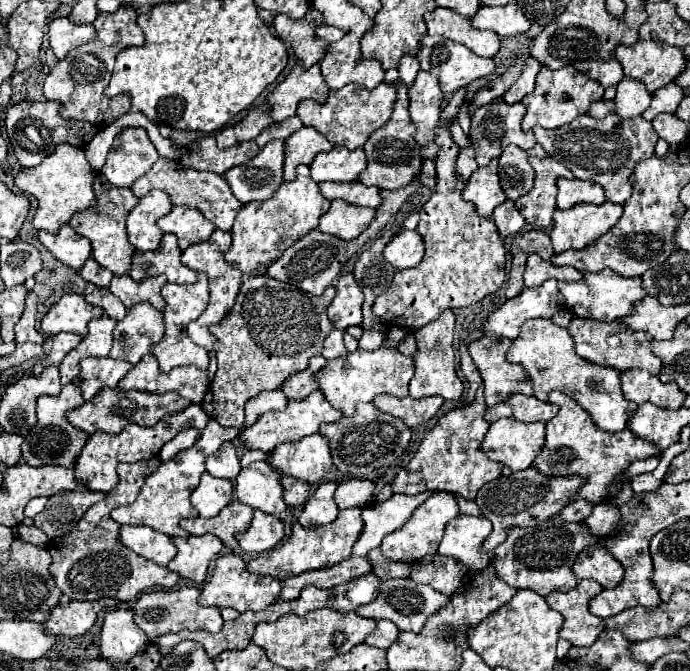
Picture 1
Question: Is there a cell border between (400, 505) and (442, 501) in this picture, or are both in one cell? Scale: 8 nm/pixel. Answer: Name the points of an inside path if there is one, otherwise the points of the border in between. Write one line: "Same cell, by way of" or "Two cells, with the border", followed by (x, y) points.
Two cells, with the border (380, 547), (383, 538), (387, 534), (402, 528), (407, 523), (407, 520), (411, 518), (411, 514), (429, 496), (432, 496), (432, 493)

